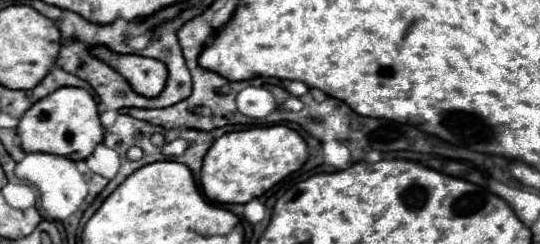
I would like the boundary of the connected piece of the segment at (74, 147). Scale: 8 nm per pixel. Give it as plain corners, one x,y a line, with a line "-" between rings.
60,87
52,95
40,99
40,103
34,103
20,119
16,133
26,153
56,153
72,161
84,161
92,155
94,147
104,141
104,127
98,117
96,101
86,89
78,87

